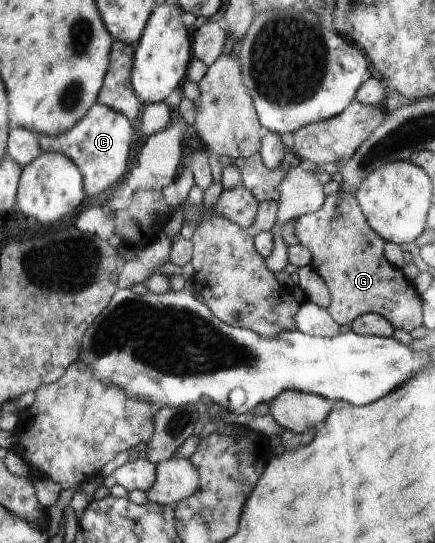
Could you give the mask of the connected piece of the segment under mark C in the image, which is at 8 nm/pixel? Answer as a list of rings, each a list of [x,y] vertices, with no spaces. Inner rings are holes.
[[[96,101],[73,129],[61,135],[39,135],[42,152],[64,153],[81,170],[86,195],[94,197],[119,183],[127,174],[130,143],[134,129],[130,119]]]

